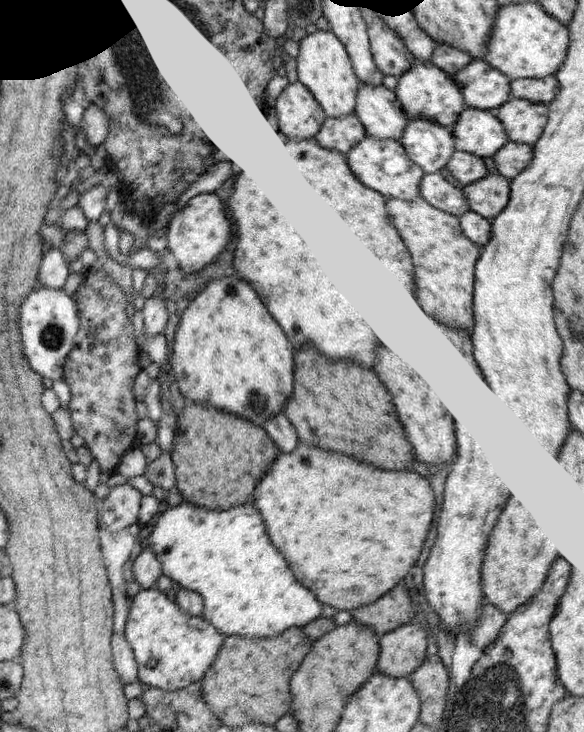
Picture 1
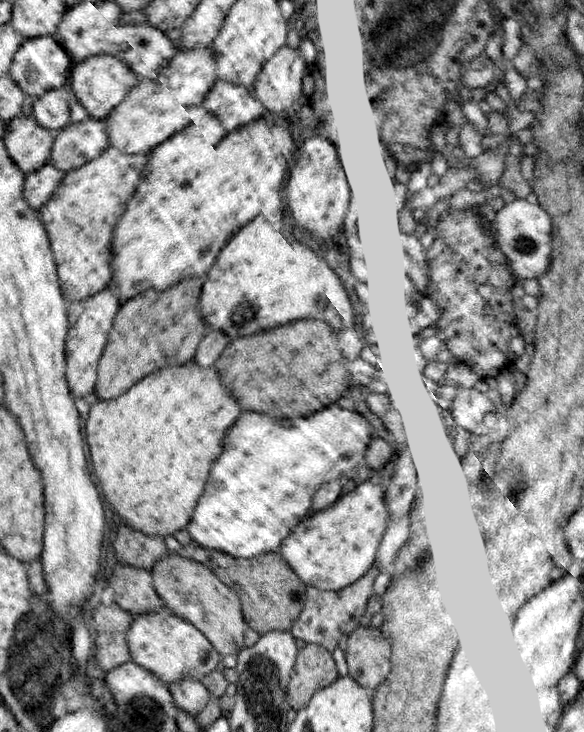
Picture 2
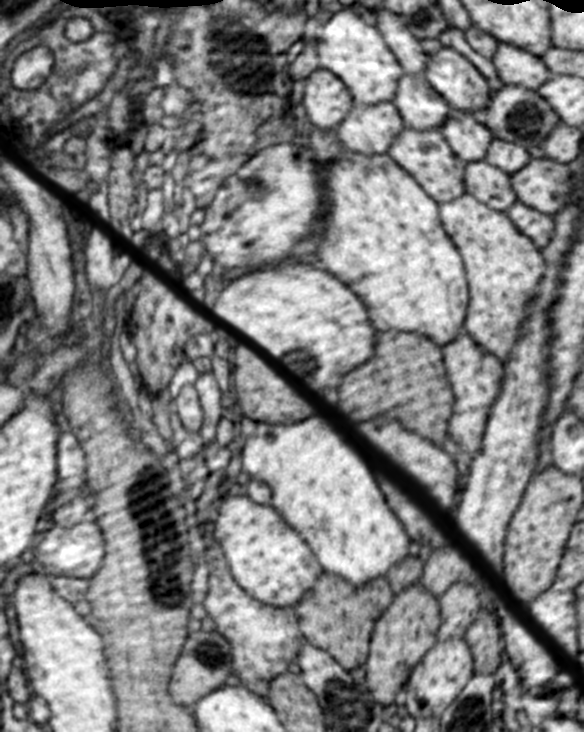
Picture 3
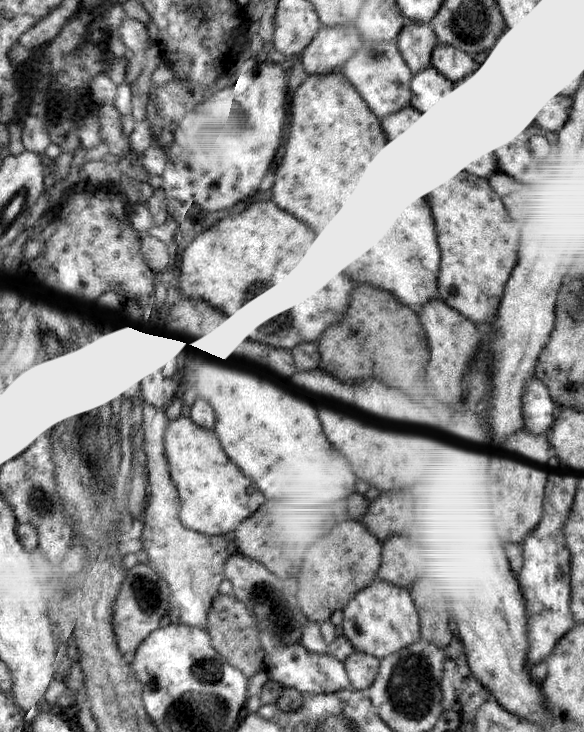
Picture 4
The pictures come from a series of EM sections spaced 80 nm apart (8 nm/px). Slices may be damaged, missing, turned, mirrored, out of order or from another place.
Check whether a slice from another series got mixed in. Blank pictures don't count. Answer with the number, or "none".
none

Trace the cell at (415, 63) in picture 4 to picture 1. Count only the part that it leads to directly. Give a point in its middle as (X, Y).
(428, 144)

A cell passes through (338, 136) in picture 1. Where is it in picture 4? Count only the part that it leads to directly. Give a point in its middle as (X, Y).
(329, 51)

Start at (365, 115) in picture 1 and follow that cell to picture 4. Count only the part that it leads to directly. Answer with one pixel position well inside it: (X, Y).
(379, 18)

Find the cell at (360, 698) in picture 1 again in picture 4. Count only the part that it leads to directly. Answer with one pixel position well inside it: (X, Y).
(382, 619)

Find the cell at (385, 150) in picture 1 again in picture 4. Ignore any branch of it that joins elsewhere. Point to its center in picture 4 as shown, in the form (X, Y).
(384, 78)

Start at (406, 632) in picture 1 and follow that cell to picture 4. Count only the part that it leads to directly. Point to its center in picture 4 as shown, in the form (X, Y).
(404, 561)

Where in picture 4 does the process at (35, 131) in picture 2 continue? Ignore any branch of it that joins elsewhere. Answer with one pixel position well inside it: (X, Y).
(514, 157)

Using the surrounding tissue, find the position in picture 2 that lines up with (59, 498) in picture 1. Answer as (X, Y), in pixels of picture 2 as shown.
(541, 396)

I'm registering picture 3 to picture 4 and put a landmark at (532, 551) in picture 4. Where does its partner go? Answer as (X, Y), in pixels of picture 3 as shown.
(544, 612)

